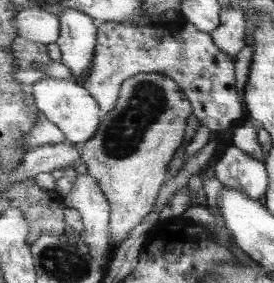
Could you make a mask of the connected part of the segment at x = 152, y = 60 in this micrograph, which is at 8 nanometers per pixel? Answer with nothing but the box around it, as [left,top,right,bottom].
[83,21,247,133]

